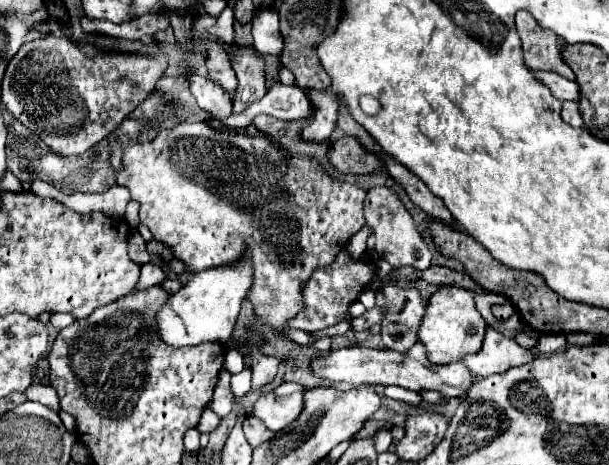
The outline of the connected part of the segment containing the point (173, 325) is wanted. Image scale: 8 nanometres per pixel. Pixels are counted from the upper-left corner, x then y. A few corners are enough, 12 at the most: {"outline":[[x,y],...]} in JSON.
{"outline":[[249,252],[195,274],[157,312],[171,346],[227,342],[253,284]]}

